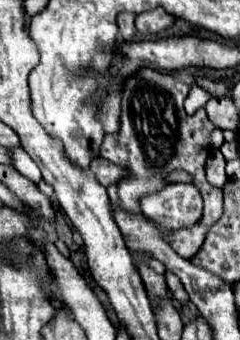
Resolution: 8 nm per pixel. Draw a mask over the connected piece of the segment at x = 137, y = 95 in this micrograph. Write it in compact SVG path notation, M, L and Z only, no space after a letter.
M138 69L124 81L122 89L122 107L120 107L120 127L116 133L108 133L104 145L100 147L100 155L124 167L128 175L124 175L118 183L108 185L110 201L136 217L144 217L140 211L140 201L146 195L162 191L170 181L168 177L174 171L186 171L192 177L196 189L200 189L204 199L204 213L198 223L186 229L176 231L160 231L162 239L182 257L190 259L202 247L208 229L222 215L222 191L210 187L204 175L204 165L210 151L210 131L214 125L208 121L206 109L200 109L196 115L184 113L184 99L190 91L190 85L178 81L170 73L162 73L156 69Z

